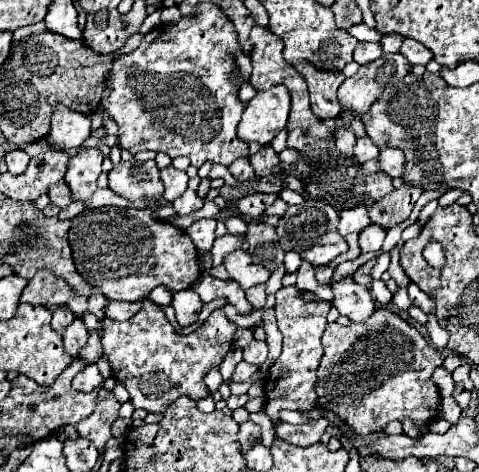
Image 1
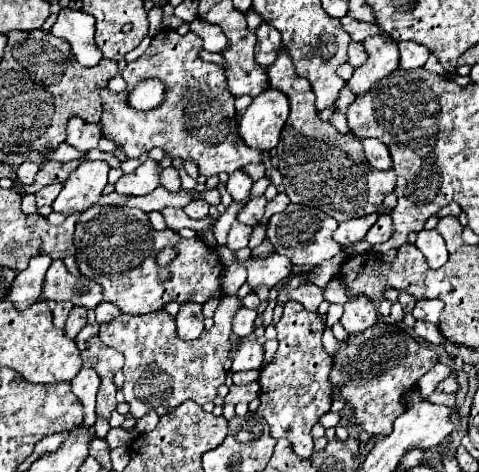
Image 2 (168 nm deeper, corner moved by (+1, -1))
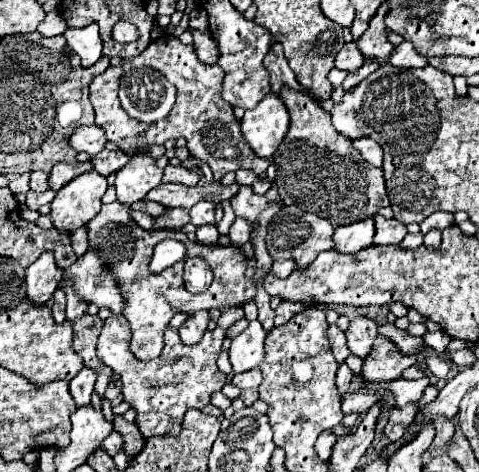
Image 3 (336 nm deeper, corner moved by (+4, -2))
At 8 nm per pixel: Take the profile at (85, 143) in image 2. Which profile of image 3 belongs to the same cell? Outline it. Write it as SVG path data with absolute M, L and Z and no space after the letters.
M78 126L70 136L70 146L76 152L86 152L88 156L96 156L100 150L104 150L104 144L106 136L98 126Z

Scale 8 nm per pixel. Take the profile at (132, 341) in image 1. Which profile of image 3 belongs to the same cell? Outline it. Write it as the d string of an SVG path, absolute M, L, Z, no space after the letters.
M240 306L236 308L226 308L222 316L216 322L214 330L208 330L198 344L184 346L180 342L180 336L174 328L164 330L164 350L158 358L150 362L138 360L130 352L130 340L132 340L132 330L128 320L122 314L112 314L110 318L104 320L104 328L98 338L98 358L108 364L116 374L120 374L122 380L122 396L124 402L128 402L136 410L136 424L142 432L142 436L162 436L162 434L178 434L182 416L188 408L204 408L210 404L212 394L220 392L226 376L218 370L216 360L222 350L222 342L226 338L226 330L244 318L244 310Z

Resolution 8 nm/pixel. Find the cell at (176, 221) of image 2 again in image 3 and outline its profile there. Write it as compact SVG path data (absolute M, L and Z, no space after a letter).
M137 202L130 205L132 210L142 210L142 212L148 212L150 216L162 216L166 212L166 208L158 202Z

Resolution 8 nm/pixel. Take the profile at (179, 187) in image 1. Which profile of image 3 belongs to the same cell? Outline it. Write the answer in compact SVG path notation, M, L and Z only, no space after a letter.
M168 164L164 168L164 182L178 182L178 184L184 184L184 186L196 186L198 184L198 174L190 172L182 166Z

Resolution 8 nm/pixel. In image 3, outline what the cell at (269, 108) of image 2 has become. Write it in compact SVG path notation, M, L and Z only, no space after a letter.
M270 94L256 108L246 110L240 124L254 154L270 158L288 132L288 110L278 94Z

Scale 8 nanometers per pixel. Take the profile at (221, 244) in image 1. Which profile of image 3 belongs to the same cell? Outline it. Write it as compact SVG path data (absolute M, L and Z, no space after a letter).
M236 218L234 224L230 226L230 240L232 240L232 246L240 248L244 242L250 240L250 224L246 224L246 220L242 218Z

